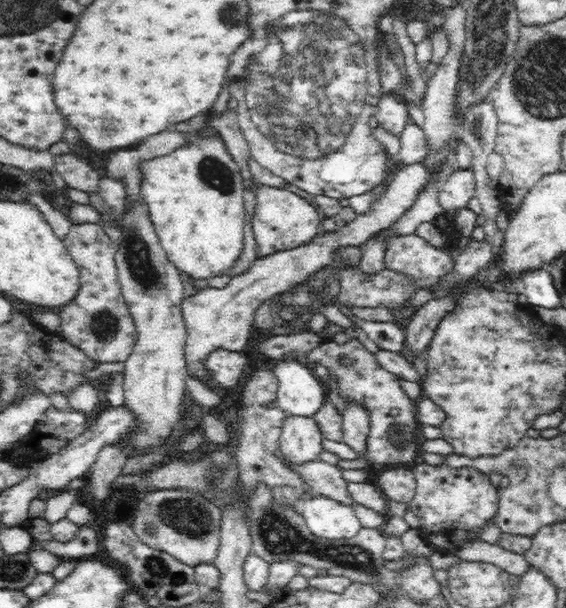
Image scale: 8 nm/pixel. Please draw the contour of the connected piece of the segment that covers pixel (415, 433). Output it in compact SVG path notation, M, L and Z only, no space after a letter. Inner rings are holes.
M357 338L343 344L329 339L313 347L307 353L307 365L315 367L317 364L325 366L335 376L337 390L345 402L355 399L370 409L372 422L364 458L379 466L411 463L421 440L421 427L416 420L415 402L403 391L399 378L383 368L376 354L369 352ZM341 358L350 363L343 363Z

